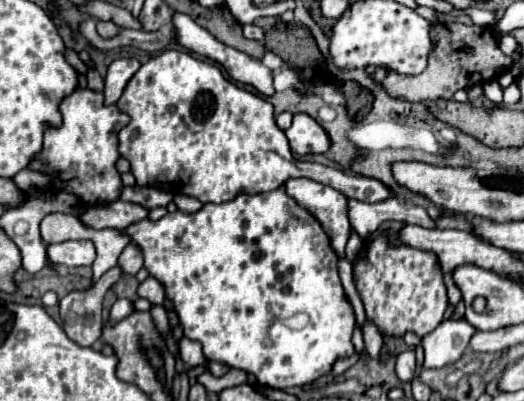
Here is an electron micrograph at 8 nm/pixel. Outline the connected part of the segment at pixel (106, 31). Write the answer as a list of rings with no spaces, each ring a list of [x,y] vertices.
[[[98,21],[98,23],[96,23],[96,31],[98,31],[98,35],[100,35],[102,39],[110,39],[110,37],[114,37],[120,29],[118,29],[114,23],[110,23],[110,21]]]

